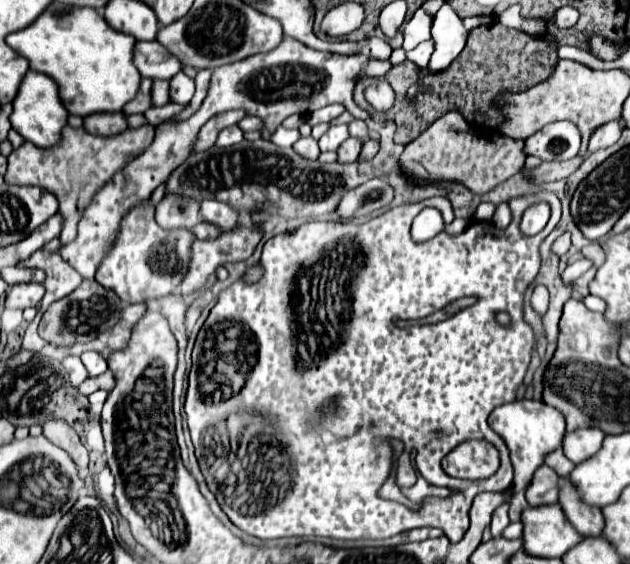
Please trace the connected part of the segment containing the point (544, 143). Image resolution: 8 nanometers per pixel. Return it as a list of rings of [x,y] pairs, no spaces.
[[[558,121],[542,127],[526,139],[526,153],[542,161],[570,159],[580,151],[580,131],[572,121]]]

